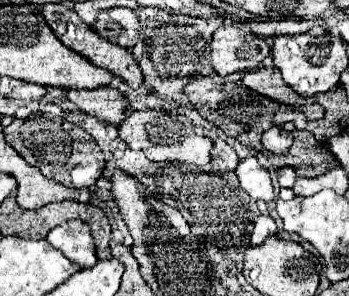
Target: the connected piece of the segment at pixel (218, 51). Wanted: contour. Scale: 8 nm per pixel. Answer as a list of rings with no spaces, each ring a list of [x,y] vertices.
[[[223,22],[221,28],[215,30],[213,42],[211,42],[211,66],[219,76],[233,74],[237,70],[251,70],[263,62],[263,58],[269,54],[269,44],[263,36],[257,36],[249,32],[249,28],[235,24],[235,22]]]

